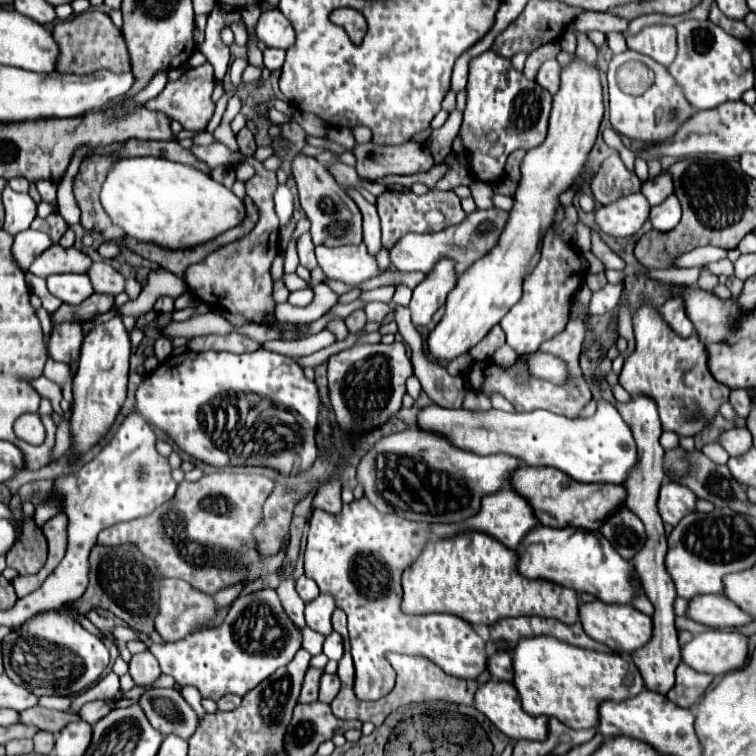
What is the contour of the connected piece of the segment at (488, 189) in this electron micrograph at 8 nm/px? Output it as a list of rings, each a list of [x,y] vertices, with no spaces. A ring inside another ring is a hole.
[[[472,181],[472,183],[470,183],[470,191],[472,191],[472,197],[474,197],[478,209],[488,209],[488,207],[494,205],[494,203],[492,203],[494,191],[492,191],[492,185],[490,185],[490,183]]]

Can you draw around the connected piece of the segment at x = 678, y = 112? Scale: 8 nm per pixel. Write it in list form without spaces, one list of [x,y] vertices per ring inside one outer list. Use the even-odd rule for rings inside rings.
[[[630,49],[626,53],[612,57],[610,69],[608,69],[608,85],[610,85],[610,123],[612,123],[616,133],[620,133],[628,139],[634,139],[634,141],[642,141],[642,143],[666,141],[668,137],[674,137],[676,129],[680,129],[680,125],[684,125],[684,121],[688,121],[688,117],[692,117],[692,113],[694,113],[692,105],[688,105],[688,99],[684,97],[684,91],[680,89],[680,85],[676,85],[676,79],[668,73],[668,69],[662,67],[660,63],[656,63],[654,59],[650,59],[642,53],[630,51]],[[630,59],[646,63],[656,75],[654,85],[640,97],[622,93],[618,83],[616,83],[616,69],[624,61],[630,61]]]

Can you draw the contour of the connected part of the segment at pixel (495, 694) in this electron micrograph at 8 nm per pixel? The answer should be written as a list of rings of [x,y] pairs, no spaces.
[[[490,679],[476,691],[474,707],[514,741],[540,741],[548,735],[548,717],[532,717],[524,713],[520,695],[512,683]]]

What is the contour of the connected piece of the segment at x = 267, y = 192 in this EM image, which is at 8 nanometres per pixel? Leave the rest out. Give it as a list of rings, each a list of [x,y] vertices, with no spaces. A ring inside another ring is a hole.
[[[248,159],[248,163],[254,165],[256,175],[250,181],[246,181],[246,195],[250,195],[252,201],[258,205],[260,221],[248,237],[242,237],[236,243],[220,247],[218,251],[210,253],[204,261],[192,265],[192,285],[188,285],[188,291],[192,291],[200,301],[208,303],[210,307],[242,313],[252,323],[258,323],[264,313],[274,311],[270,265],[278,249],[270,241],[270,235],[278,233],[278,215],[274,211],[274,191],[278,187],[278,181],[276,173],[266,171],[262,163],[258,163],[256,159]]]

